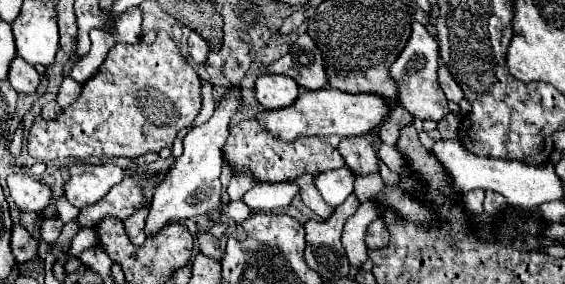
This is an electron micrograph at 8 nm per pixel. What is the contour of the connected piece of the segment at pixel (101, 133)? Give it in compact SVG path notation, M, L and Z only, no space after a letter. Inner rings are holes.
M164 30L158 32L152 44L118 42L110 52L100 70L82 86L82 94L74 104L70 104L56 120L36 118L28 134L28 152L36 160L52 162L56 158L136 158L148 152L160 152L162 148L172 148L176 134L182 128L190 128L196 114L200 112L200 76L186 62L180 48L172 36Z

